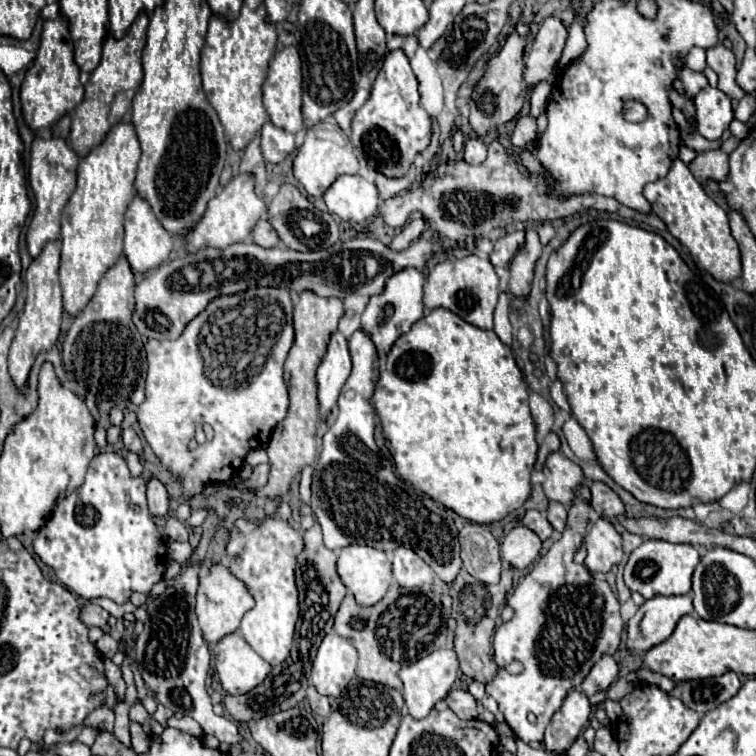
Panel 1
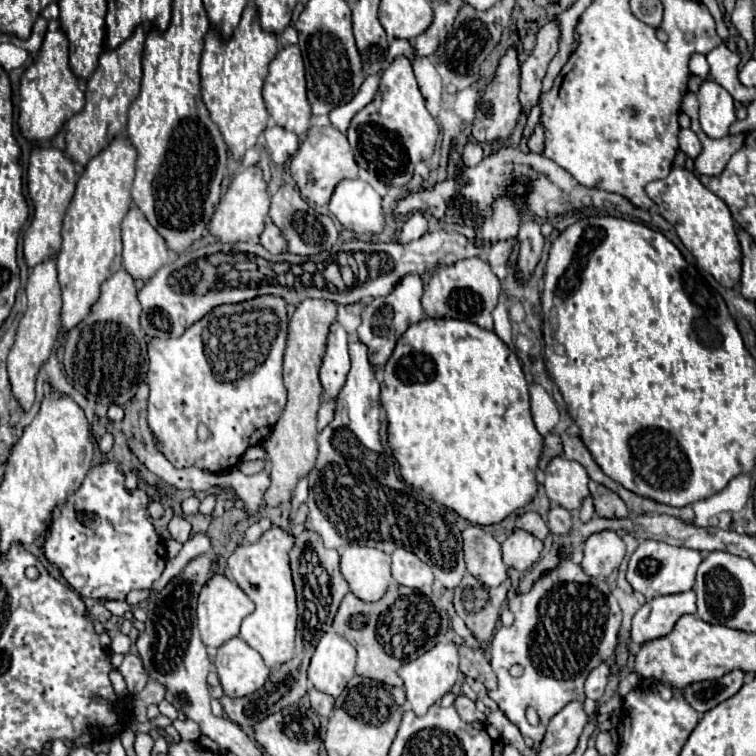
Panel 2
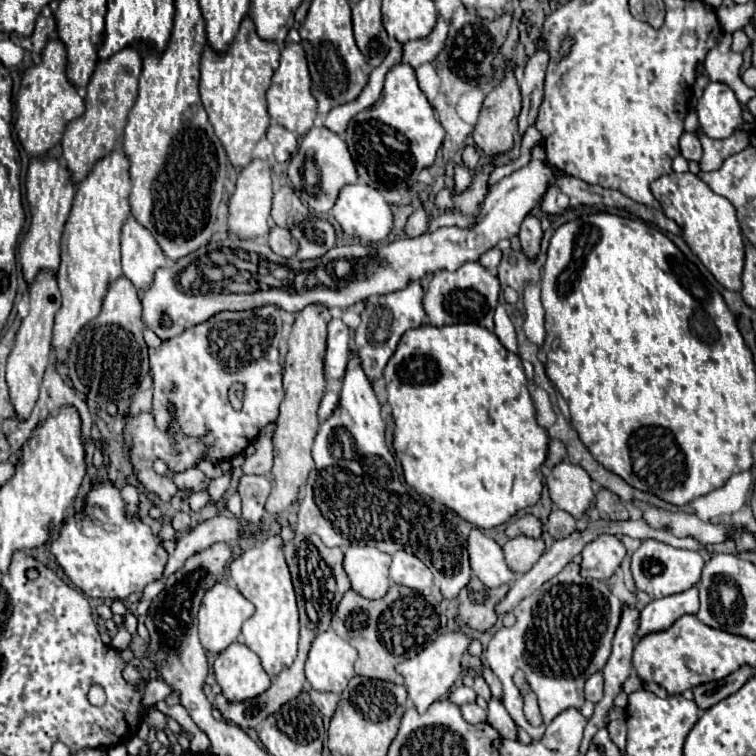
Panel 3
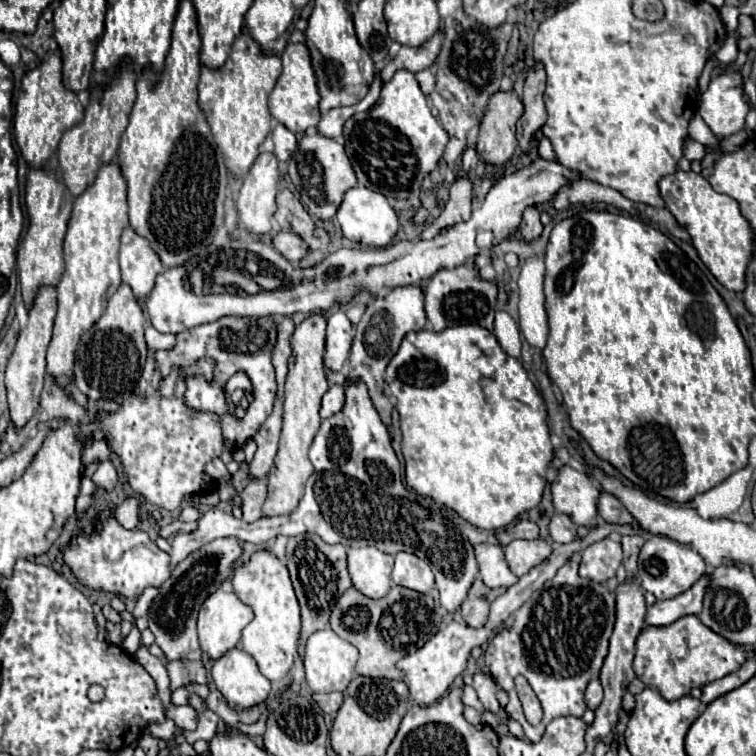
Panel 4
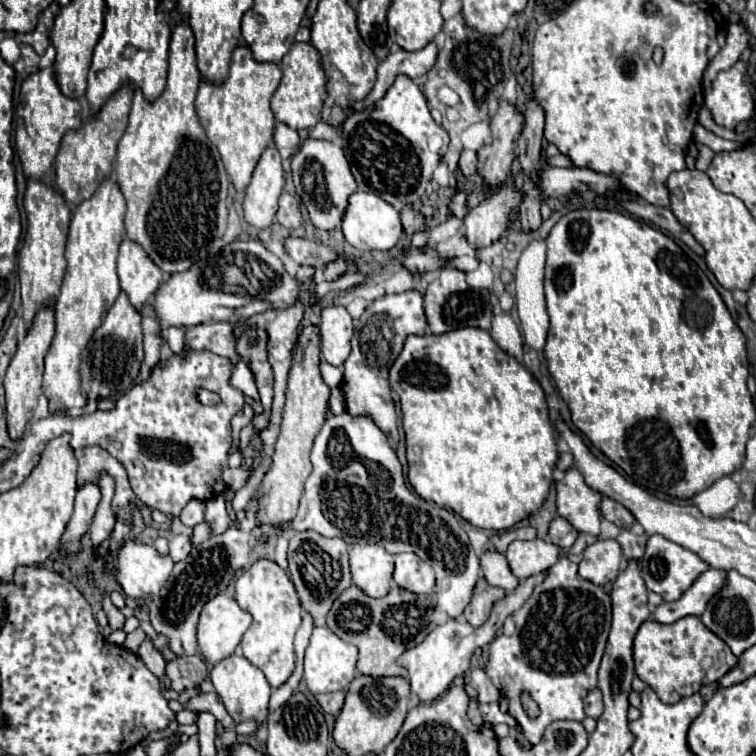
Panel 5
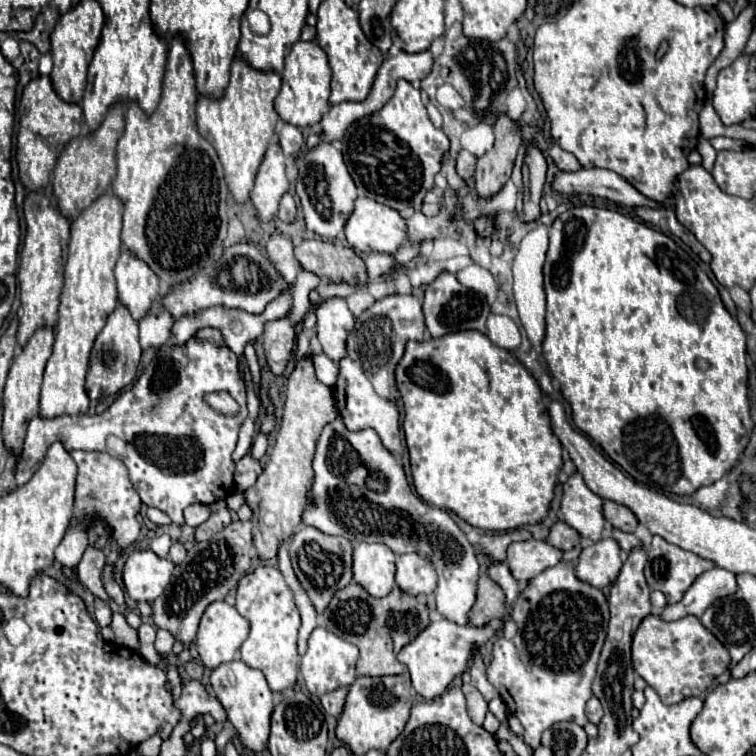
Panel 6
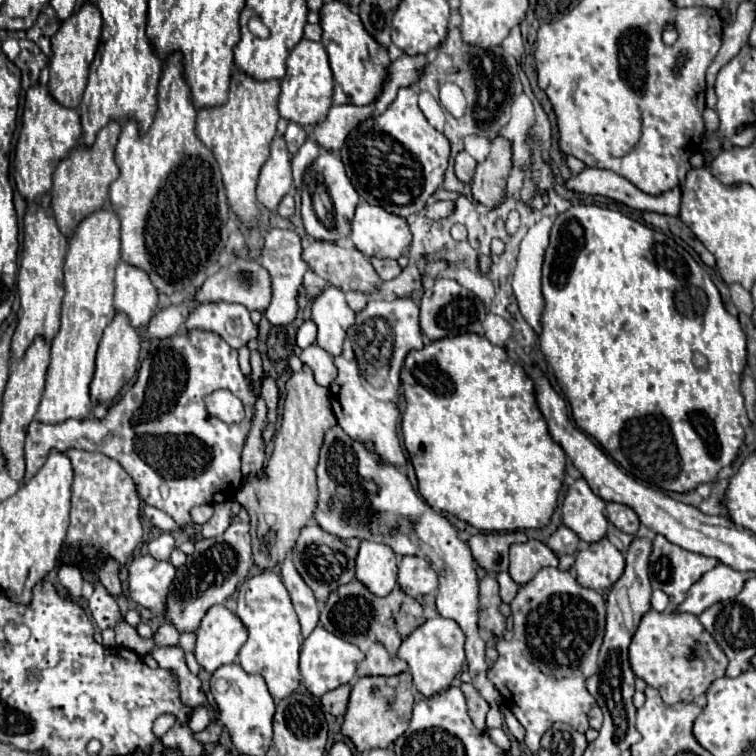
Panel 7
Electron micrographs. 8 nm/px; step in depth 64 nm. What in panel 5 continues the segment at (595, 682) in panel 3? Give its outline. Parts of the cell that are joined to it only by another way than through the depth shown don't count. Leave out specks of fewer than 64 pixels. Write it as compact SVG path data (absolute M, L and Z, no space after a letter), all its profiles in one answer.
M592 688L584 700L586 704L586 714L592 718L598 718L602 714L602 694L598 688Z

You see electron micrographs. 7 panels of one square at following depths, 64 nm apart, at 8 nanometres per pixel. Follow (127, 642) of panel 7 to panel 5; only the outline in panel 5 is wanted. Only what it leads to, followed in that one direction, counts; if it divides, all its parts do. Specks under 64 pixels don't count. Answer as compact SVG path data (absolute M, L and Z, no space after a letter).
M106 598L104 600L104 612L106 612L106 616L108 616L108 624L110 624L110 628L112 630L116 630L116 628L122 628L122 624L124 624L124 616L120 614L120 610L110 602L110 598Z

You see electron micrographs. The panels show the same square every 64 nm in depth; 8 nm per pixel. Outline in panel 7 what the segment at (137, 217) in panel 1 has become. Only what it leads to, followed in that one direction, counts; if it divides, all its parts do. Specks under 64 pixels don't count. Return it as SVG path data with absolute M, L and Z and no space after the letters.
M124 260L116 268L116 312L128 314L134 328L148 324L158 304L158 290L146 270L132 266Z

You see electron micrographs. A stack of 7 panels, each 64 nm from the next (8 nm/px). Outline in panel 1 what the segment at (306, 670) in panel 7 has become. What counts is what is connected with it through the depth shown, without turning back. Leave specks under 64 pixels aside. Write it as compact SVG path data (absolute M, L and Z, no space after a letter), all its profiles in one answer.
M336 632L324 636L316 660L312 664L310 682L324 696L338 696L346 684L356 676L358 652Z

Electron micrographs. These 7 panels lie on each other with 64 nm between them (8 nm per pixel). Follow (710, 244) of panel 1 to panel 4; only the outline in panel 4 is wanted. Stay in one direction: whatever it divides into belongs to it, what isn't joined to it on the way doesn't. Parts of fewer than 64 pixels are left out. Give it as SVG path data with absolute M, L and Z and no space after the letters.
M674 172L664 176L662 200L666 202L666 208L670 208L678 224L688 230L692 246L696 248L706 268L716 276L716 280L732 292L742 292L746 266L752 260L754 252L754 234L748 220L740 214L738 202L726 194L714 192L712 186L694 172Z

